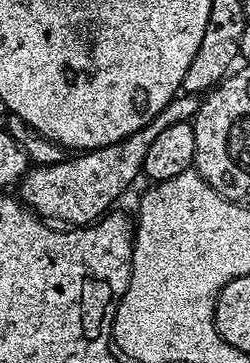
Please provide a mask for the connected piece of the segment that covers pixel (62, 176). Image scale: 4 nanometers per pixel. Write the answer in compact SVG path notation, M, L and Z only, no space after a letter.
M179 93L155 118L127 138L101 146L98 150L66 156L60 163L35 165L27 169L20 179L21 201L43 219L53 220L58 224L90 224L101 219L113 207L110 205L121 196L122 189L134 177L142 174L142 161L156 132L160 132L168 124L190 122L198 113L199 105L199 95Z

